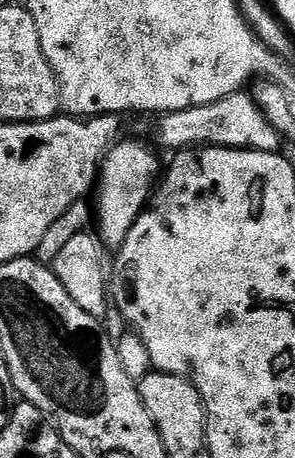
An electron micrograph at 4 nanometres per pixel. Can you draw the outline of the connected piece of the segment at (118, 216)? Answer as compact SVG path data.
M119 139L118 143L107 152L100 169L100 183L96 188L96 193L98 192L96 224L102 227L100 240L106 246L122 244L128 230L132 228L136 218L146 207L152 195L152 185L159 175L157 154L148 145L141 144L138 140L126 139Z

